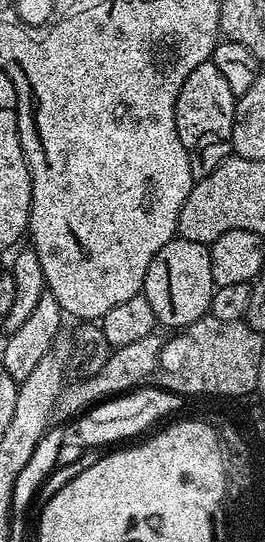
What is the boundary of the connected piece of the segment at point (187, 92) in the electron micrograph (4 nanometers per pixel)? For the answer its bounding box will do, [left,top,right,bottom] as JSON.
[176,60,237,179]

